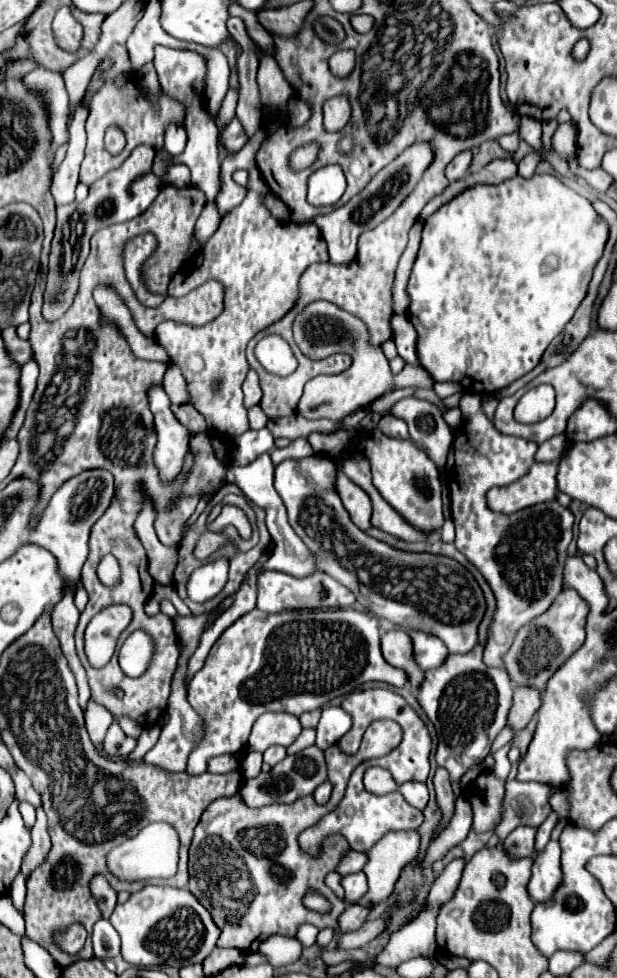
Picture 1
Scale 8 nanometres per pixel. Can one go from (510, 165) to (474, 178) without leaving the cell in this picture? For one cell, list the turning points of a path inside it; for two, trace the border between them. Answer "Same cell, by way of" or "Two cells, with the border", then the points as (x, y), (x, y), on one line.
Same cell, by way of (492, 173)

